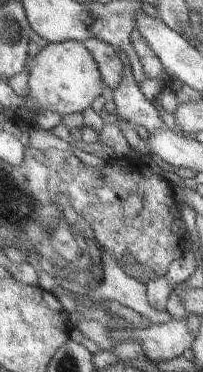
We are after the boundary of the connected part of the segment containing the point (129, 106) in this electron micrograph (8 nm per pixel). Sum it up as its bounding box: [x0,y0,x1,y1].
[113,66,165,132]

